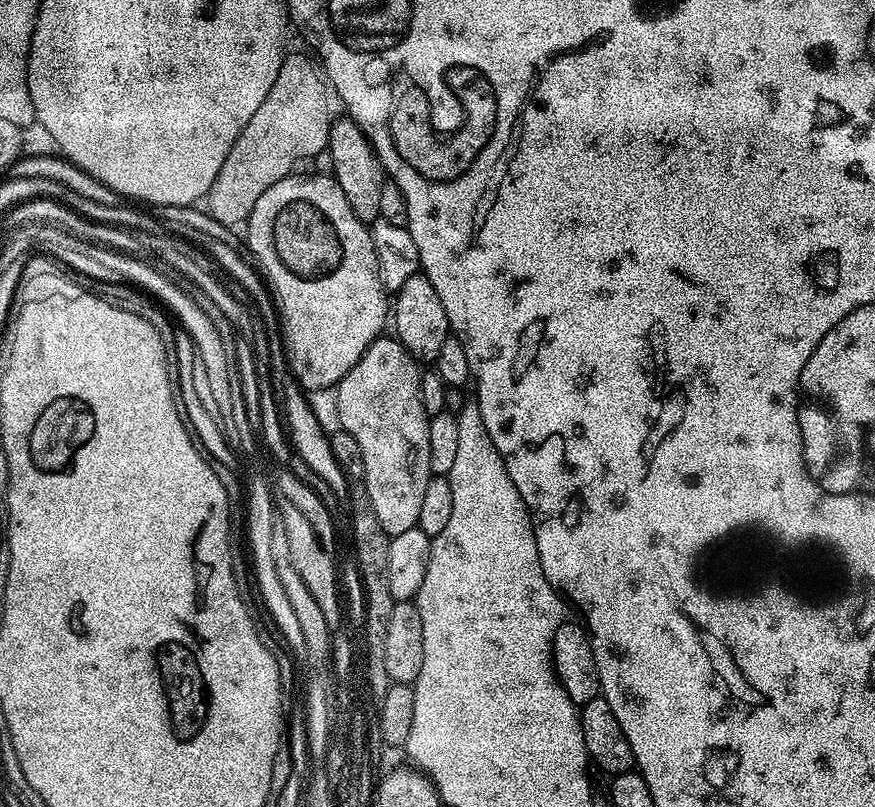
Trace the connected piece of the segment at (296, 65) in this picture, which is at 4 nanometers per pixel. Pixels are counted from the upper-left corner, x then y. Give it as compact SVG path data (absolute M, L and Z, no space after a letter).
M292 51L285 55L278 79L270 86L270 94L266 94L254 118L246 122L234 146L230 146L230 154L226 154L222 170L218 170L218 178L210 182L206 211L226 229L235 230L239 224L240 227L247 225L254 202L258 202L274 182L282 182L282 178L293 175L299 160L311 161L328 147L328 135L334 123L332 108L328 105L330 88L313 57L308 56Z

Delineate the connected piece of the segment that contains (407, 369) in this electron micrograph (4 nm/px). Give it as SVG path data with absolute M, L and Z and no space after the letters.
M377 338L362 354L362 358L358 358L358 362L347 372L340 383L334 389L336 395L336 416L340 419L339 427L345 432L354 434L354 438L358 438L358 446L362 450L362 462L366 462L365 486L369 492L370 502L373 504L374 514L382 524L383 530L390 537L402 534L406 530L417 527L418 514L422 507L422 497L426 494L426 486L432 479L432 467L430 466L430 430L428 429L428 421L430 419L428 411L422 406L422 398L420 397L420 374L421 369L418 367L417 361L412 359L410 353L400 345L400 341L395 338Z

